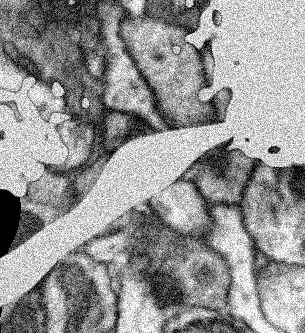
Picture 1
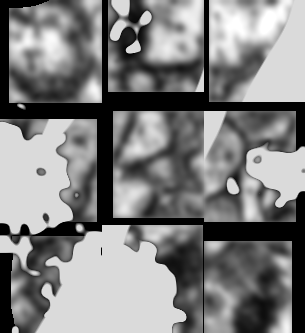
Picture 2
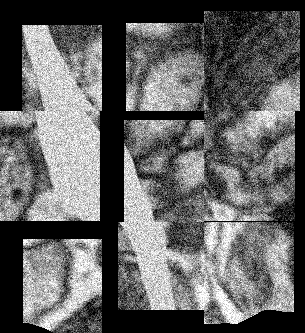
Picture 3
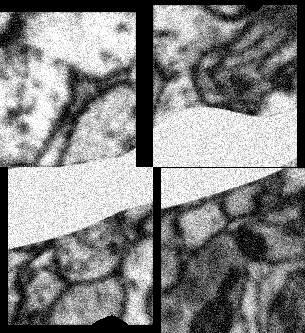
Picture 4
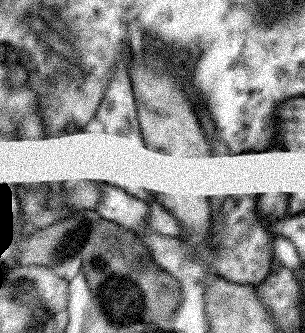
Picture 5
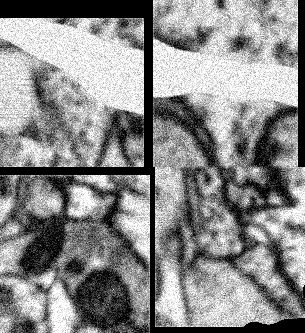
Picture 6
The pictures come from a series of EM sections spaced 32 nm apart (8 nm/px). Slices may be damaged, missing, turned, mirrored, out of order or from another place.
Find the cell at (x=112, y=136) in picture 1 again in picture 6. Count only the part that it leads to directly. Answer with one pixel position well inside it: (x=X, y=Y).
(x=44, y=201)

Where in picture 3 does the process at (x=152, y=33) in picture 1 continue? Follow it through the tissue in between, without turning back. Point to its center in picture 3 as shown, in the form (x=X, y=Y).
(x=173, y=88)

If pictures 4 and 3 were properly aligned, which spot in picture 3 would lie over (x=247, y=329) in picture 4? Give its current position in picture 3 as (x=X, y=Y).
(x=204, y=263)

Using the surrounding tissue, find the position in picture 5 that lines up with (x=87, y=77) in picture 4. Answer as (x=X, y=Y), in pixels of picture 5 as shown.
(x=184, y=43)

